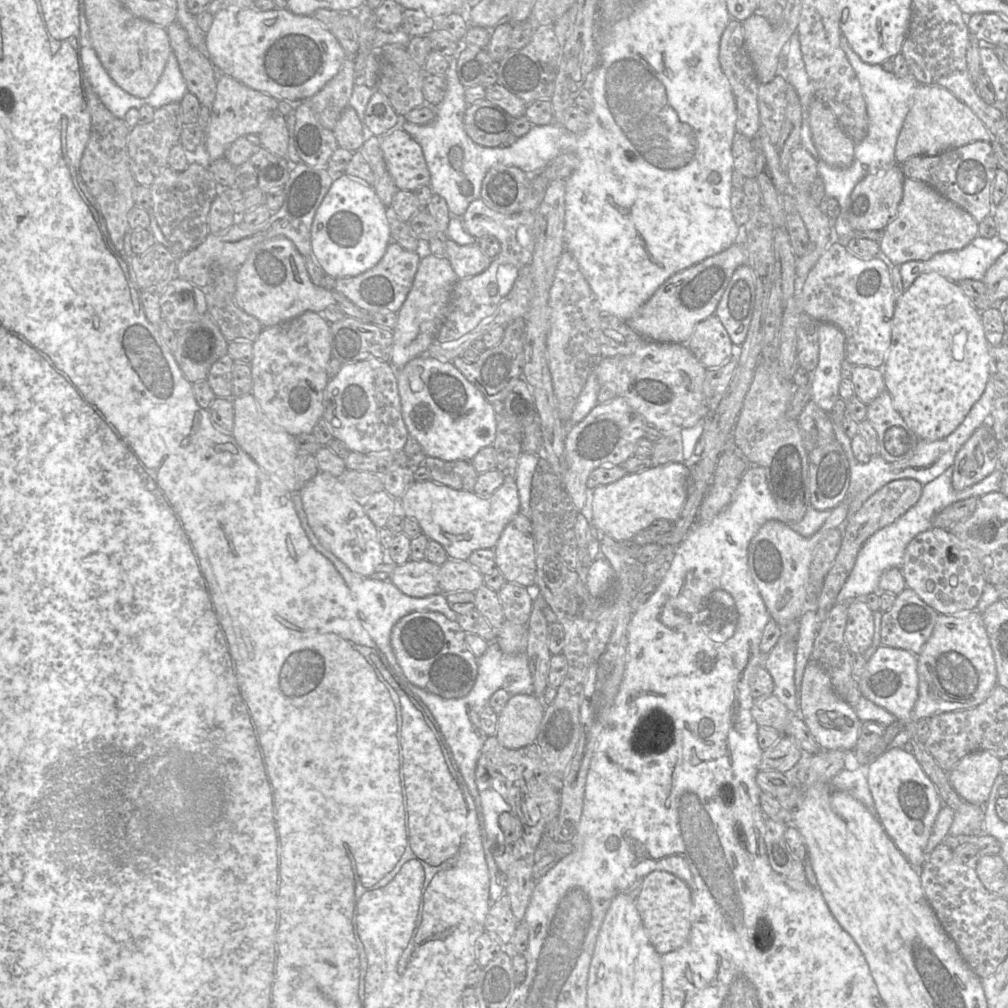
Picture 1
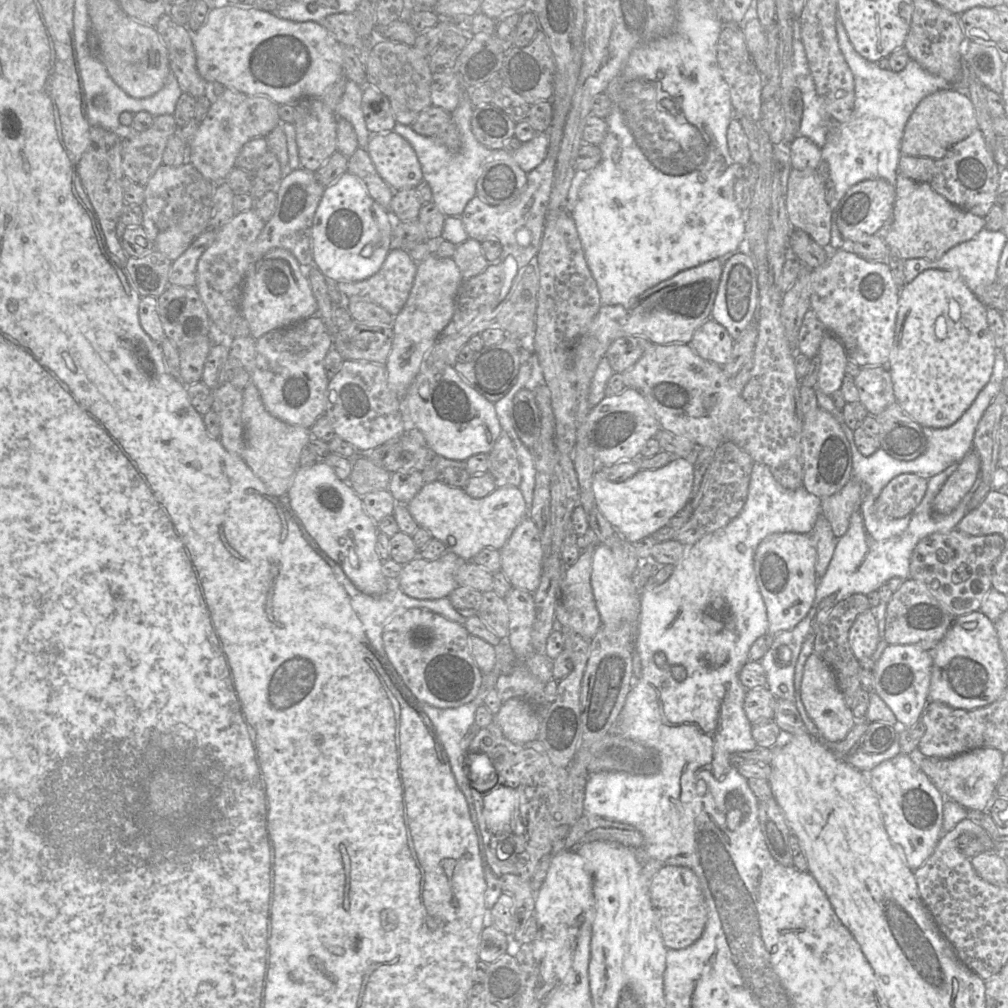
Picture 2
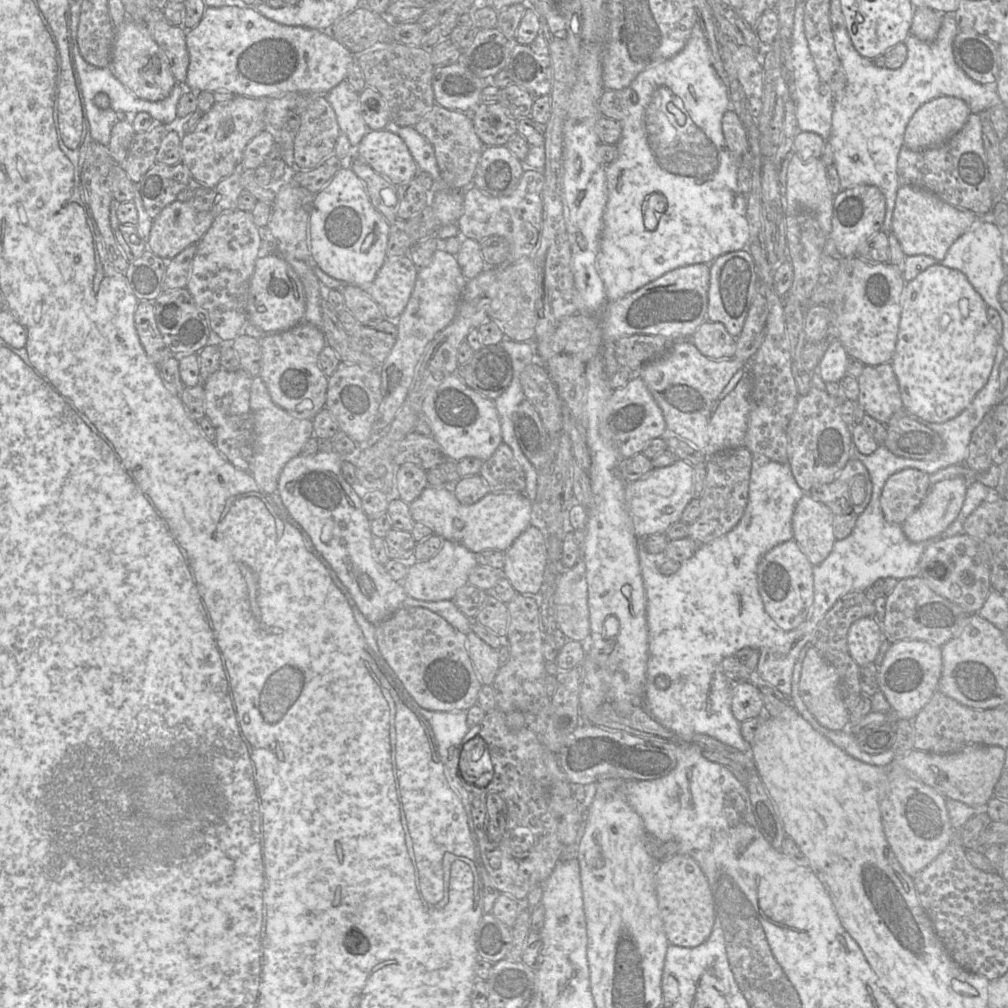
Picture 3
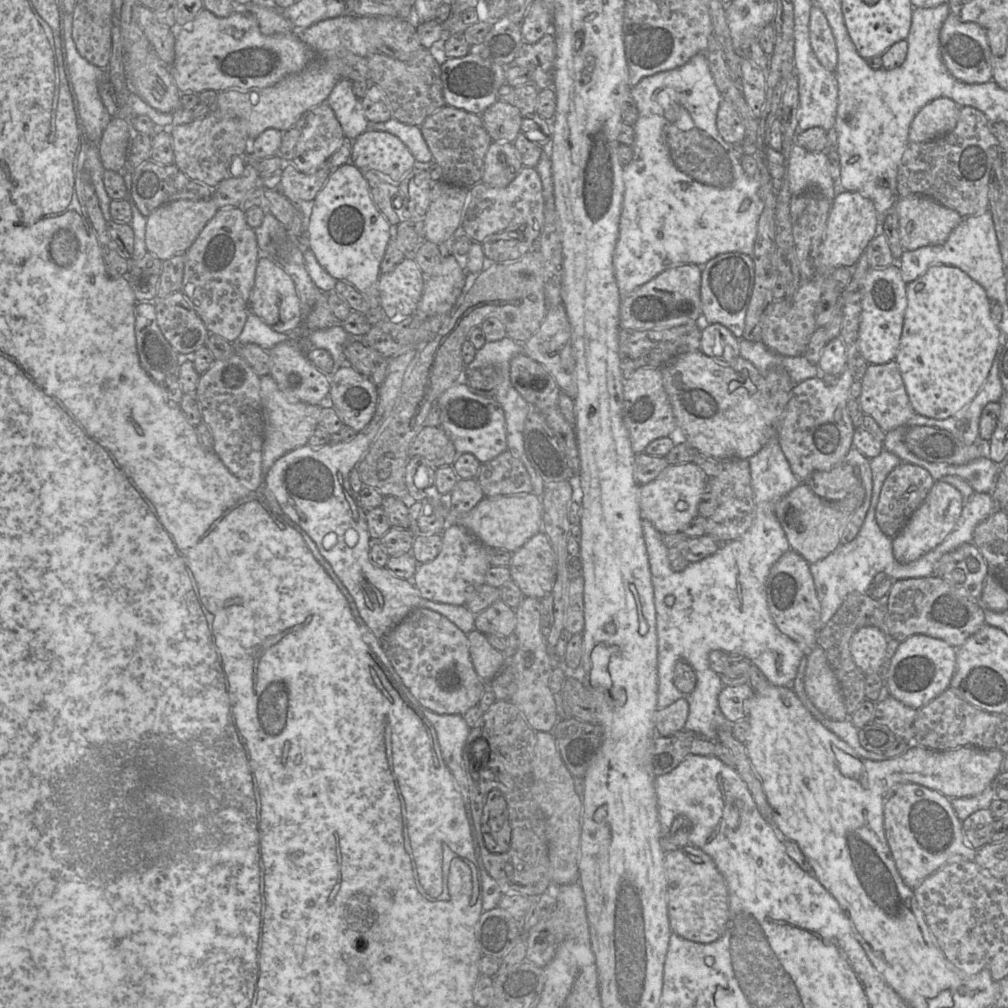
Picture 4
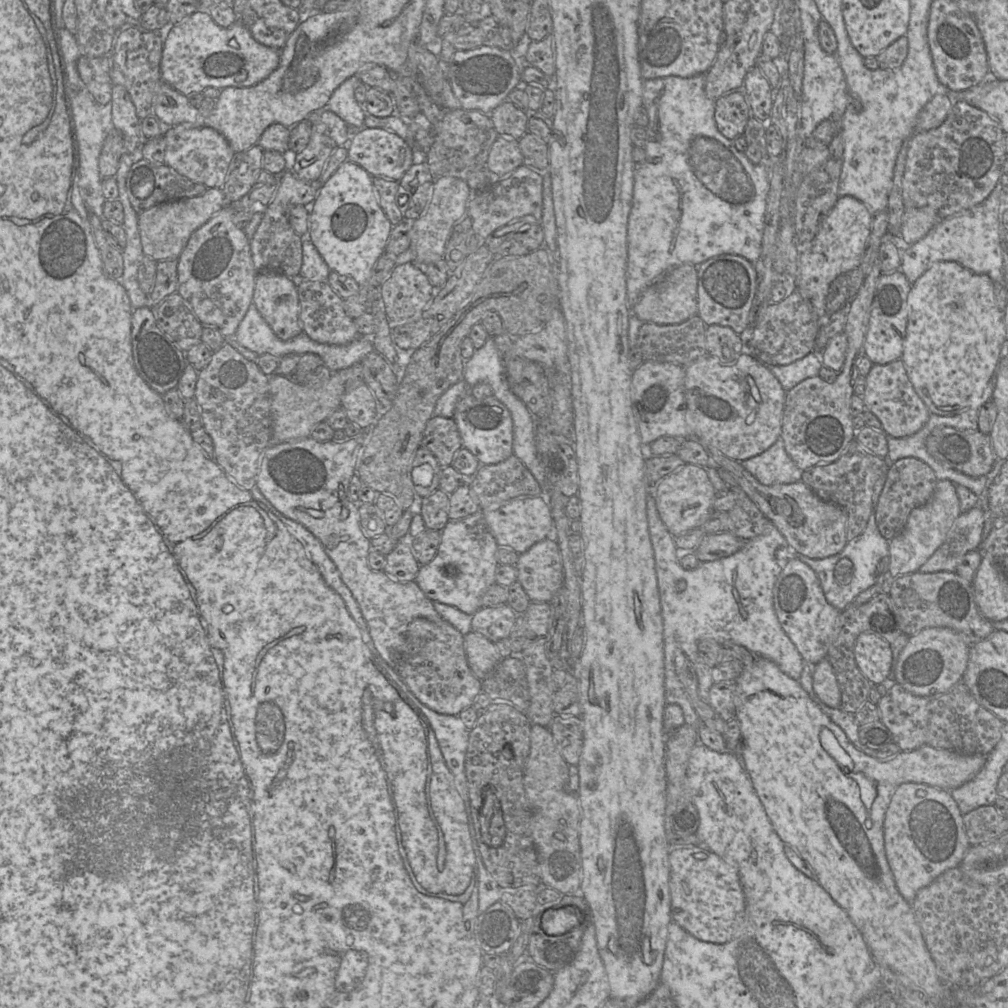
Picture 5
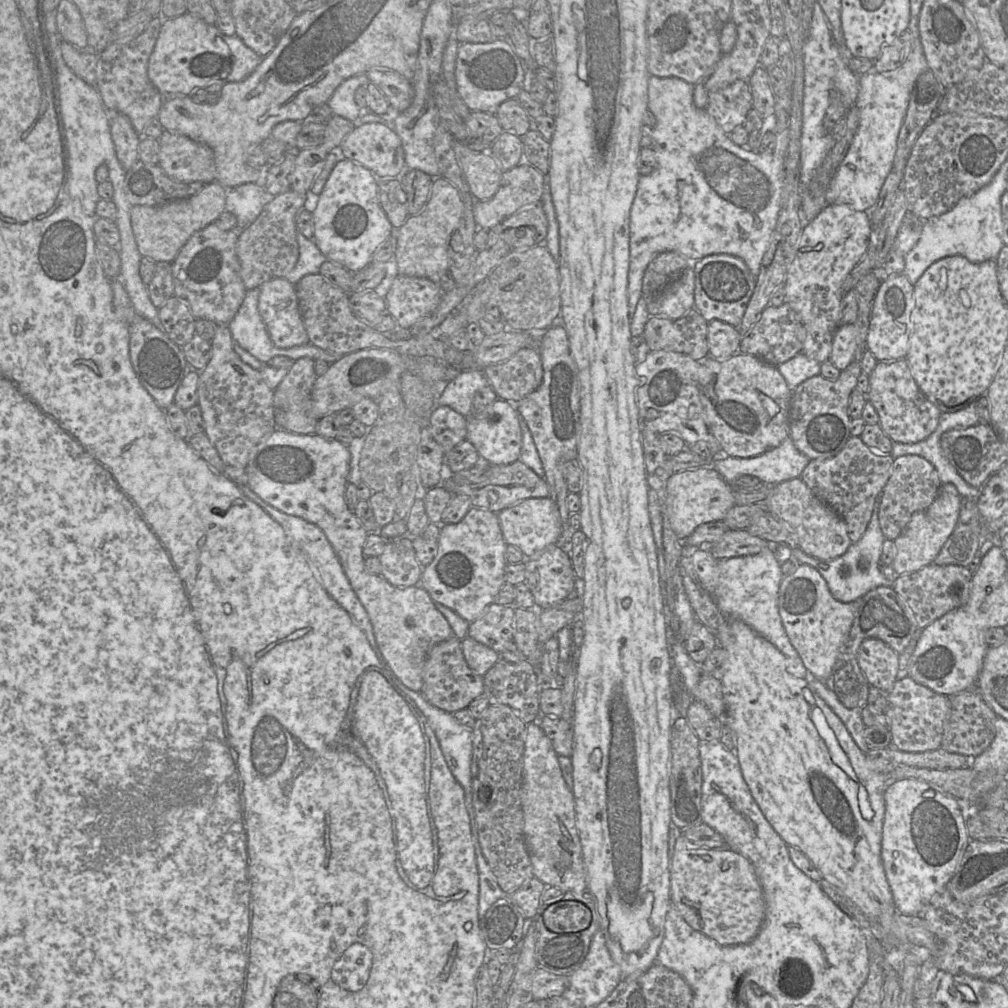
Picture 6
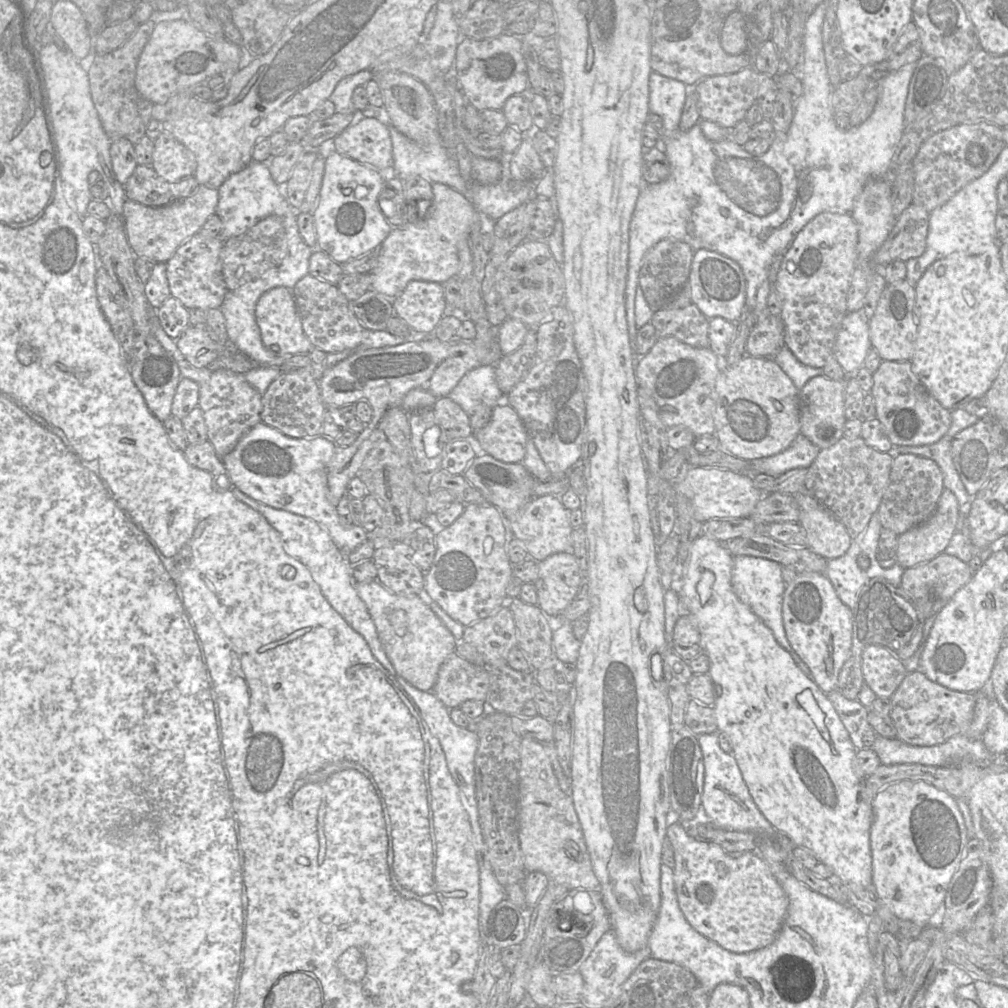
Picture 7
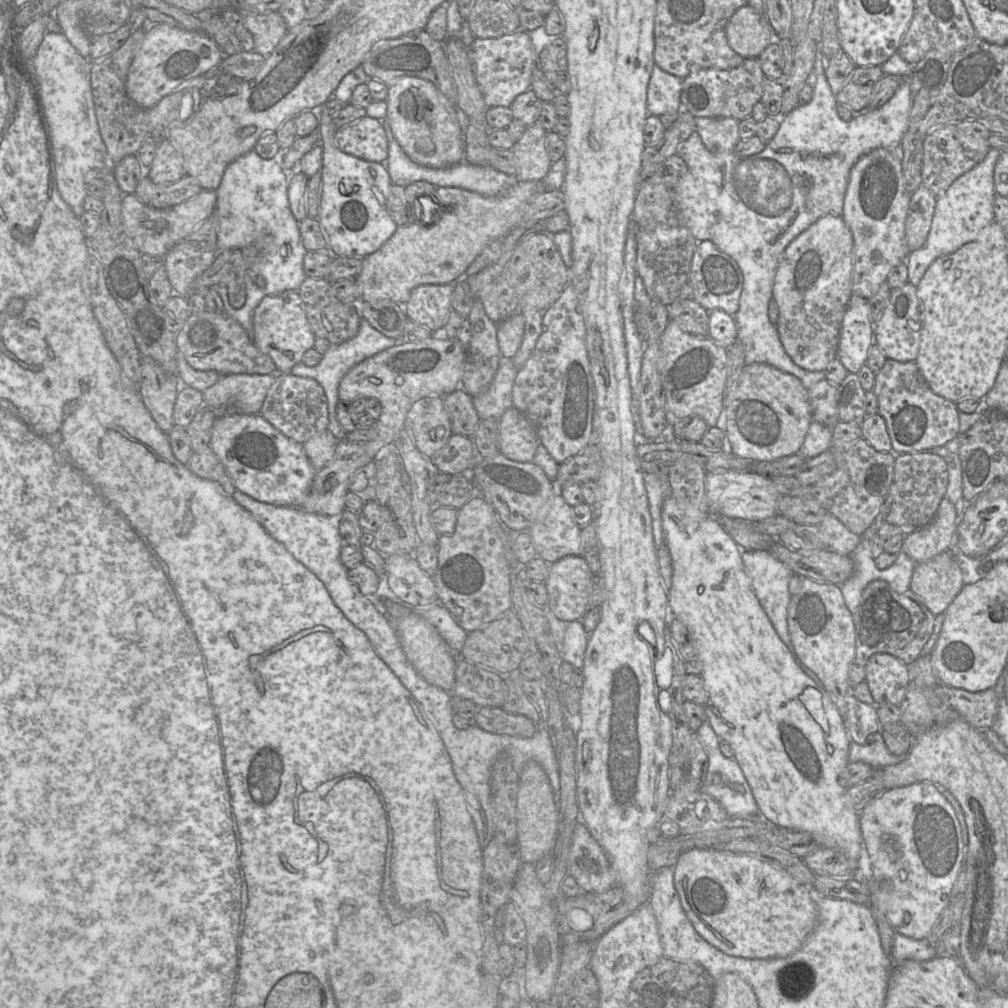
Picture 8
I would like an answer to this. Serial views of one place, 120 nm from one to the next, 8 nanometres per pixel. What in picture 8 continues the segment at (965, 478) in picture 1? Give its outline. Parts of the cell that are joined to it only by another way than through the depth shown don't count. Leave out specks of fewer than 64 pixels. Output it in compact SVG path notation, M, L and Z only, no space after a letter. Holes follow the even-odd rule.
M944 497L932 521L925 527L905 536L901 551L916 564L927 561L947 550L959 553L955 548L956 510Z

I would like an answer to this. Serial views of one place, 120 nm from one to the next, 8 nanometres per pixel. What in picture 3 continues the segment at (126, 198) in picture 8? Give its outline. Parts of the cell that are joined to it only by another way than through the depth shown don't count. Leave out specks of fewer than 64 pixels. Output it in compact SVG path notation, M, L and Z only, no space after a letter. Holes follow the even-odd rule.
M182 201L167 205L153 220L147 249L171 260L192 244L197 244L213 223L210 211L197 211Z

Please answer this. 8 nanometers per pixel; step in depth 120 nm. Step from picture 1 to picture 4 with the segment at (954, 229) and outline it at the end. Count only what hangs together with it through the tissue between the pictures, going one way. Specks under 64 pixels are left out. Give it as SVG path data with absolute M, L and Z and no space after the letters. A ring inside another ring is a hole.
M918 194L901 197L896 203L896 211L899 216L900 240L904 251L944 244L963 219L955 210L943 206L930 197Z

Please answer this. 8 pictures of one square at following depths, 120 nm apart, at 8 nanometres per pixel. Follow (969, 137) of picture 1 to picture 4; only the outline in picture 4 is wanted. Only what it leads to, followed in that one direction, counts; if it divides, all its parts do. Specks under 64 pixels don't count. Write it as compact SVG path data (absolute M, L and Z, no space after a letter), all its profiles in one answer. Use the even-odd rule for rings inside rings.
M939 97L923 106L909 129L910 142L927 142L944 136L957 125L960 108L948 97Z

